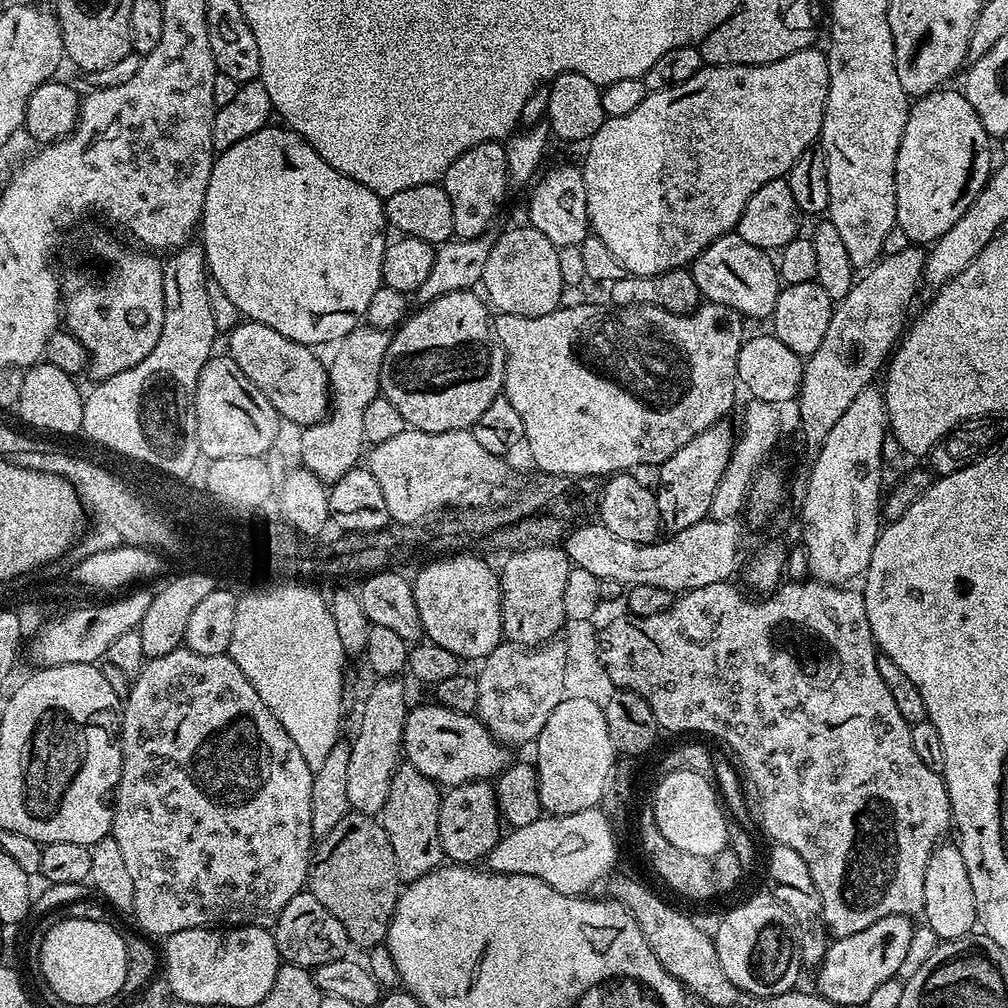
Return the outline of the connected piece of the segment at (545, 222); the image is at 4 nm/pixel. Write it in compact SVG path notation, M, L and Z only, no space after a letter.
M560 164L546 172L531 185L527 223L540 230L556 248L578 246L590 235L584 173L572 164Z

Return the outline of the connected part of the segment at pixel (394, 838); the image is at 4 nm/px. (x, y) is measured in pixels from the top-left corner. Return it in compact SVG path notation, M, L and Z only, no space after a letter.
M404 762L397 767L390 782L390 792L378 814L380 825L390 838L401 881L411 882L422 878L425 872L433 872L445 859L438 834L438 814L442 799L441 785L426 778L413 764Z

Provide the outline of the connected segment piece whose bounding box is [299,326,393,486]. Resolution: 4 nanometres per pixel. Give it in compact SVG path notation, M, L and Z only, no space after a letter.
M361 326L346 334L335 345L336 353L332 356L332 364L330 360L326 368L330 389L330 411L325 419L307 425L300 436L299 463L309 468L319 480L324 481L325 485L335 484L338 478L342 478L342 474L361 463L362 453L366 448L366 410L370 402L374 402L377 396L381 395L382 362L392 338L391 331L383 332L377 328Z

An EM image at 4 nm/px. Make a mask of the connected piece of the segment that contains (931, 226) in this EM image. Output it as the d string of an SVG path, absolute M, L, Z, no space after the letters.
M948 90L928 92L926 95L919 97L919 99L909 107L906 130L902 134L902 142L898 146L898 158L896 159L896 227L904 230L906 238L916 246L931 245L933 242L939 240L942 234L946 234L946 230L950 230L950 226L954 226L954 222L958 222L958 218L962 218L962 214L966 214L966 210L972 205L974 198L978 198L978 194L988 184L988 178L994 171L994 163L992 164L994 144L987 130L982 126L980 115L976 113L974 106L970 106L970 102L965 98L963 91L944 91Z

